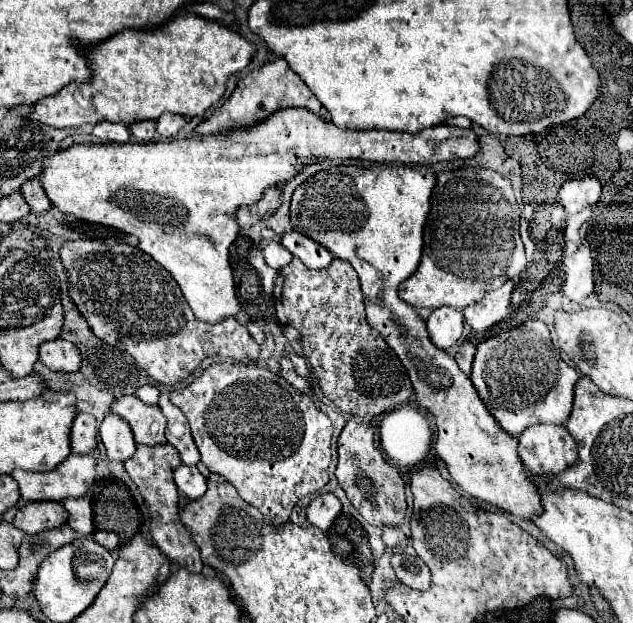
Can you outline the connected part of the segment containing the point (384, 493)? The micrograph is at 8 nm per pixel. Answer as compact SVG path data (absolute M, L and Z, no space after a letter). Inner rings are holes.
M350 420L338 438L338 456L340 456L336 466L338 484L342 486L354 508L364 516L364 520L378 528L402 524L406 514L404 482L398 470L390 466L384 460L382 452L376 448L372 428L358 424L356 420Z

